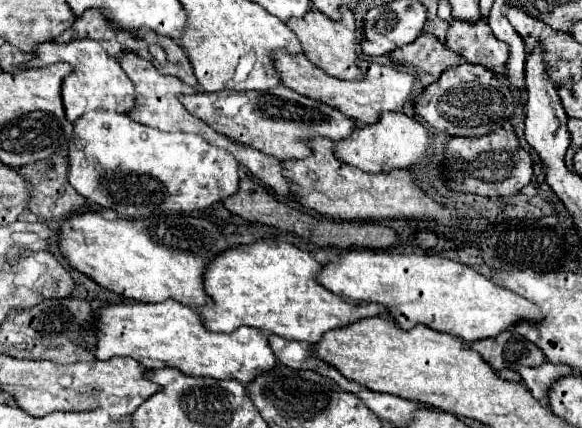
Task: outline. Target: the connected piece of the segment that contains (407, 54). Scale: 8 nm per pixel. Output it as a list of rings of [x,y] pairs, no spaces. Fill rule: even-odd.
[[[420,34],[412,44],[406,48],[398,48],[390,54],[392,62],[414,68],[424,74],[432,74],[434,78],[440,76],[450,66],[460,62],[460,56],[452,52],[446,44],[442,44],[434,34]]]

